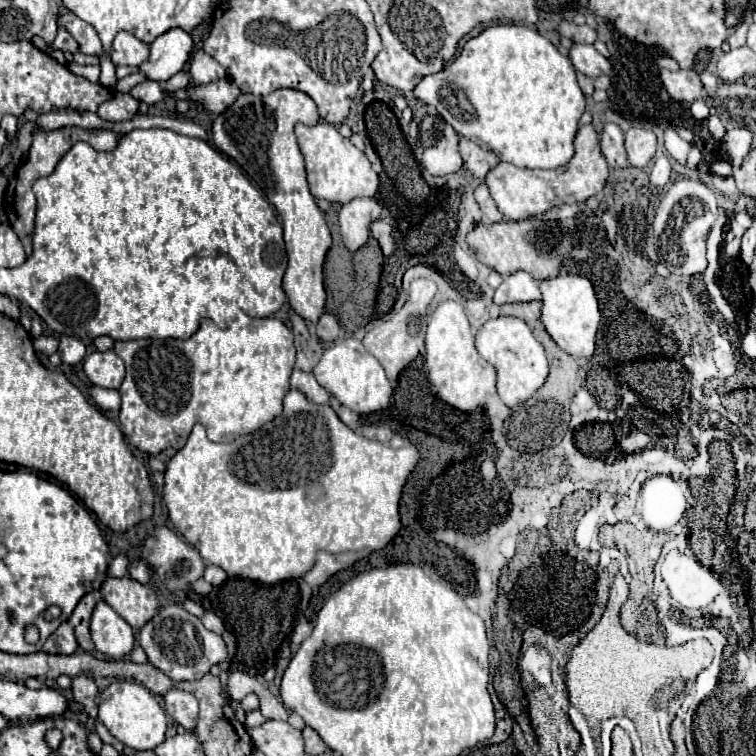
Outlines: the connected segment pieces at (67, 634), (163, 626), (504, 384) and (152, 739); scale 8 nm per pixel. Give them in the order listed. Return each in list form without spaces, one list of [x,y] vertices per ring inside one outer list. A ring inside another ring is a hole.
[[[62,623],[42,645],[44,653],[60,653],[60,655],[72,655],[78,649],[78,641],[74,635],[74,627],[70,623]]]
[[[176,605],[160,609],[160,613],[140,629],[138,641],[148,661],[174,681],[198,681],[210,671],[212,665],[226,659],[226,645],[222,637],[204,629],[198,617],[184,609],[176,609]]]
[[[496,317],[486,321],[476,333],[478,353],[496,367],[498,371],[498,395],[508,405],[514,407],[534,395],[548,377],[548,359],[542,343],[532,335],[526,321],[518,317]]]
[[[114,681],[102,691],[98,703],[98,719],[120,743],[134,751],[154,751],[154,747],[162,745],[166,739],[168,719],[164,709],[144,685],[134,681]]]

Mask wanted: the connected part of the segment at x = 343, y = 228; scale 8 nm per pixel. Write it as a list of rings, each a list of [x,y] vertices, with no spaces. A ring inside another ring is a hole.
[[[354,199],[346,205],[342,205],[338,221],[340,221],[340,233],[344,245],[354,253],[360,249],[370,235],[370,223],[376,221],[382,213],[382,205],[374,199]]]

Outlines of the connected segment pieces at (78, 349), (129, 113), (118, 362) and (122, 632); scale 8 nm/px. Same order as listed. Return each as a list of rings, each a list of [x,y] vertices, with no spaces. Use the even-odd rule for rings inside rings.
[[[64,335],[64,337],[60,339],[60,349],[58,349],[58,353],[60,353],[60,357],[62,357],[64,363],[68,363],[68,365],[76,365],[78,361],[84,359],[84,355],[86,355],[86,347],[84,347],[76,337],[68,337],[68,335]]]
[[[114,95],[108,105],[98,107],[98,115],[106,121],[130,121],[138,113],[140,101],[130,95]]]
[[[94,351],[84,359],[84,373],[86,377],[106,389],[118,389],[124,379],[124,363],[114,351]]]
[[[106,601],[94,607],[90,631],[96,649],[110,659],[122,659],[134,647],[132,627]]]

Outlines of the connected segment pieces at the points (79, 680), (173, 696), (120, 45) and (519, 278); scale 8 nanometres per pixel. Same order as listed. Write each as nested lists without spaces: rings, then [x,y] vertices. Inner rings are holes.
[[[76,675],[72,679],[72,695],[78,703],[82,703],[86,709],[94,709],[96,697],[98,697],[98,687],[92,677],[86,675]]]
[[[170,689],[164,695],[164,707],[166,713],[186,731],[194,731],[194,727],[198,725],[198,699],[192,693]]]
[[[120,31],[112,43],[110,57],[112,57],[114,65],[138,67],[140,63],[144,63],[150,57],[150,45],[142,43],[128,31]]]
[[[516,271],[508,275],[494,295],[496,305],[520,303],[520,301],[540,301],[540,299],[542,297],[540,297],[538,281],[526,271]]]

